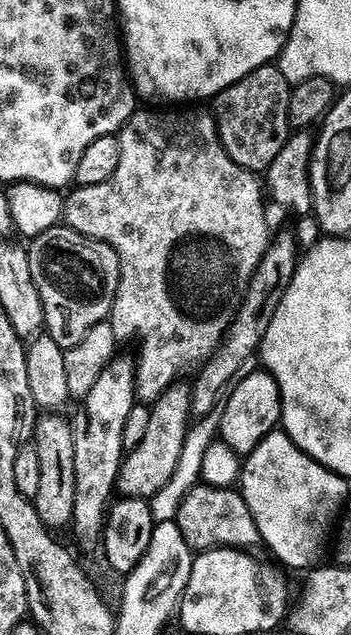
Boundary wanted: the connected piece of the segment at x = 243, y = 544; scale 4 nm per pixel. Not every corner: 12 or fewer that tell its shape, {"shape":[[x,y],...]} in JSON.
{"shape":[[196,485],[175,521],[193,552],[249,552],[261,533],[241,494]]}

